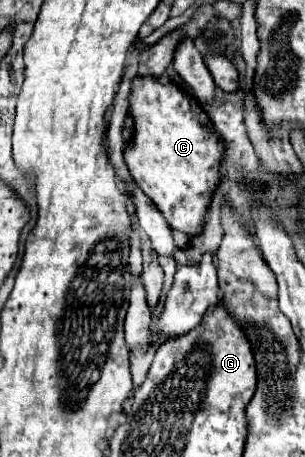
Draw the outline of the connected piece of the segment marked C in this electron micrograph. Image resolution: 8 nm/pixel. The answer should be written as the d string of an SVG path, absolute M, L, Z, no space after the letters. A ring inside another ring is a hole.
M138 55L130 59L118 89L118 97L110 109L110 127L106 133L108 153L110 153L110 161L118 169L118 175L126 175L126 179L132 177L130 187L134 187L134 191L130 191L130 195L138 217L138 227L150 237L152 247L158 255L174 257L174 251L178 249L178 245L174 243L172 229L178 229L188 235L202 233L202 227L206 223L206 211L212 203L212 195L218 189L220 177L222 177L220 169L222 169L224 143L210 127L206 129L198 121L198 117L192 115L190 99L178 87L162 85L154 77L136 79L138 61L140 61ZM130 89L132 89L132 95L130 95ZM128 99L130 99L130 115L134 119L134 147L130 147L130 151L122 151L124 149L122 123L128 111Z

